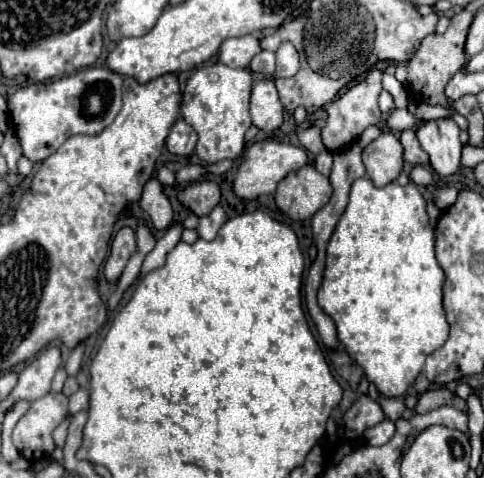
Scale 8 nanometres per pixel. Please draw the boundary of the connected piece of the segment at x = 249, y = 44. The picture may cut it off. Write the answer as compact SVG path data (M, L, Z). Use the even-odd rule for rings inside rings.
M248 34L242 38L228 38L220 46L220 62L232 68L248 68L252 58L260 52L260 34Z

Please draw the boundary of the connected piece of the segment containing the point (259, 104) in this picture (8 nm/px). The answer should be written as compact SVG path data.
M262 78L254 82L250 96L250 116L252 124L264 130L266 134L272 134L280 128L284 108L274 86L274 78Z

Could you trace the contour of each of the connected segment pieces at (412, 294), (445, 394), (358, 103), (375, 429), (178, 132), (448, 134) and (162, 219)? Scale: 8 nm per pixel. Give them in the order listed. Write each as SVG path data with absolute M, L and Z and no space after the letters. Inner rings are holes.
M366 176L354 180L346 212L326 250L326 270L318 304L336 322L338 338L348 356L358 362L368 382L372 382L380 394L388 398L402 396L422 372L426 356L448 340L450 326L442 306L444 280L444 270L438 266L434 254L434 230L428 222L426 200L418 186L410 182L406 188L400 184L376 188Z
M438 388L438 390L428 390L420 396L418 404L416 404L416 412L418 414L426 414L434 408L440 408L440 406L452 406L456 410L462 410L466 412L468 410L468 404L466 400L458 398L454 392L450 392L448 388Z
M372 70L366 76L366 80L362 80L354 88L350 88L346 94L342 94L338 100L334 100L328 106L328 116L324 118L324 124L322 124L322 130L324 130L322 142L328 152L336 152L338 148L344 148L346 144L356 142L368 126L380 122L380 108L378 108L380 92L382 92L382 72Z
M386 418L384 422L368 428L368 430L364 432L364 440L366 440L366 444L370 444L370 446L382 446L384 442L388 442L388 440L392 438L394 432L396 432L394 422Z
M182 118L172 126L168 138L166 138L166 148L168 152L172 154L178 154L178 156L188 156L194 152L196 148L196 132L190 124L186 124Z
M438 118L438 120L422 120L422 124L416 128L416 138L422 146L422 150L428 152L432 168L440 176L450 176L460 166L460 128L450 118Z
M150 180L144 186L140 208L150 214L156 230L166 230L172 224L172 208L170 208L170 202L164 196L162 184L158 180Z

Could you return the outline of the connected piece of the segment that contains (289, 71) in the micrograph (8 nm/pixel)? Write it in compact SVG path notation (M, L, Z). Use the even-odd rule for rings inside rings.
M284 42L276 50L276 72L274 72L274 76L276 78L288 78L288 76L294 76L298 72L298 68L300 68L300 62L298 62L296 48L290 42Z

